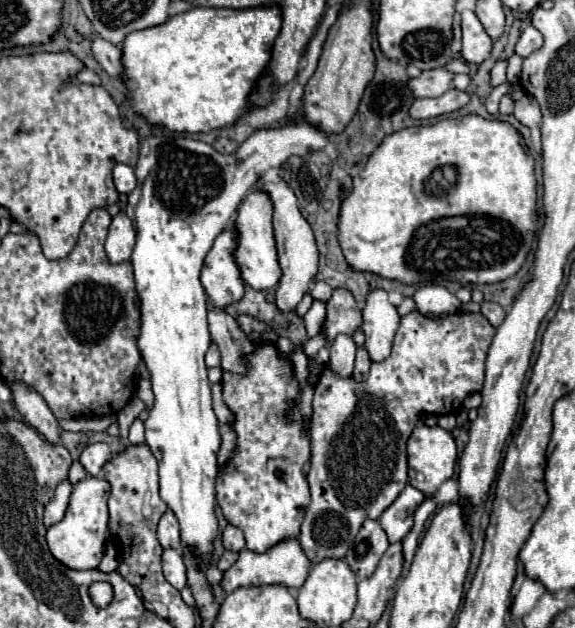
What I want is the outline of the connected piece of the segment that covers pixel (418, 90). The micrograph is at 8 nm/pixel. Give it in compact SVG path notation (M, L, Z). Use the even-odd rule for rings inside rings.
M433 69L433 71L423 71L419 77L409 83L413 87L413 95L417 97L439 97L445 91L451 89L453 83L453 73L447 69Z

